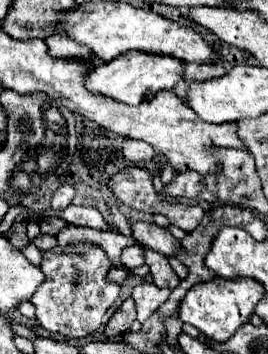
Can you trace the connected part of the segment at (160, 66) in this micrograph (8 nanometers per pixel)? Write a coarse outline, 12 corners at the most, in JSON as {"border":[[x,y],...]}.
{"border":[[128,51],[94,67],[86,89],[142,103],[174,89],[174,57]]}

